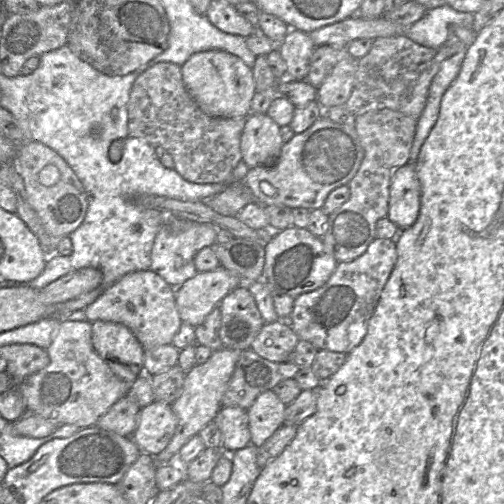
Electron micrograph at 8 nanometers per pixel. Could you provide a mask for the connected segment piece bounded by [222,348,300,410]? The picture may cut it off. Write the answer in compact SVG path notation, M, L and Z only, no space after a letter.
M252 348L244 350L222 398L222 406L247 410L260 394L272 390L283 380L294 378L299 370L300 367L293 361L273 362L261 357Z

